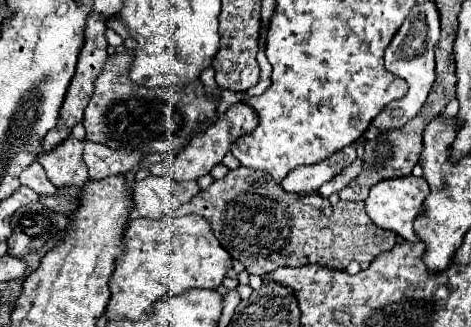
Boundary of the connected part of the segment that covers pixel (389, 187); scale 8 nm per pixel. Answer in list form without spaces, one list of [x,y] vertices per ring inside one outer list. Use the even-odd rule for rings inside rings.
[[[401,177],[401,179],[387,179],[377,183],[375,187],[371,187],[369,197],[365,199],[365,207],[367,207],[367,215],[373,219],[373,223],[377,227],[389,229],[393,233],[397,233],[401,239],[405,241],[419,241],[419,235],[413,229],[413,221],[423,215],[423,201],[429,195],[429,187],[425,183],[423,177]]]

